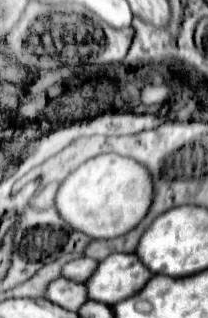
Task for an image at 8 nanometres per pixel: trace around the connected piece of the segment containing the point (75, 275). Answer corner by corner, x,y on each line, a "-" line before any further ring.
77,258
77,260
71,260
63,266
61,270
61,276
67,278
67,280
73,280
73,282
85,282
93,270
97,268
97,260
93,258

